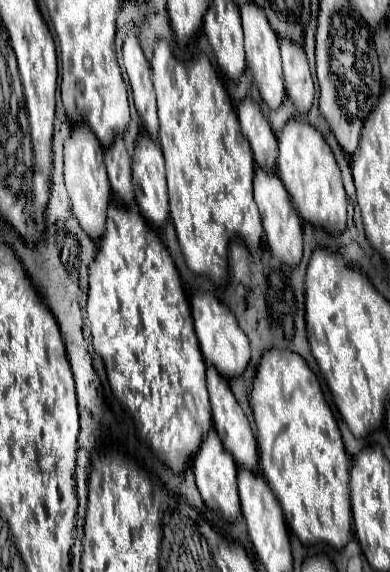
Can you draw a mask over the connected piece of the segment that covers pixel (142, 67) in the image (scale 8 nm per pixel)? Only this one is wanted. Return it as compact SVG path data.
M129 33L123 43L123 65L131 83L133 101L141 115L143 127L153 139L157 139L159 119L157 119L157 101L155 101L155 91L151 81L151 67L141 51L141 45L135 33Z

